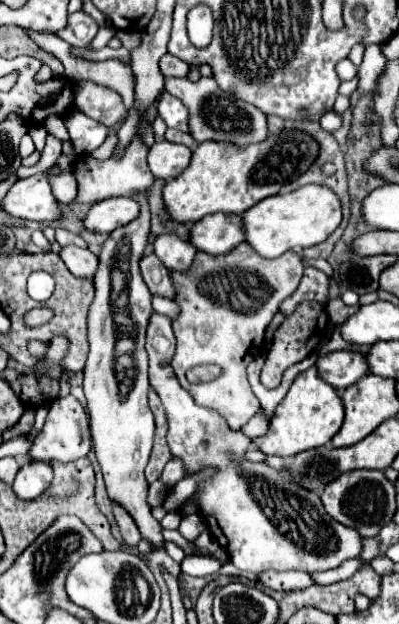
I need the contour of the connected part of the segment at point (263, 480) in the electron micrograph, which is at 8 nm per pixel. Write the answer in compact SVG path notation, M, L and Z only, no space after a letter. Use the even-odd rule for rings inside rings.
M153 313L147 329L149 381L167 411L167 441L171 453L183 459L189 475L209 465L219 467L211 479L199 483L193 497L199 499L199 511L209 523L219 545L227 549L229 561L241 571L251 573L291 569L315 573L335 569L345 559L359 557L363 551L361 535L335 519L329 519L329 515L325 515L325 507L321 507L319 495L289 483L289 479L265 463L251 463L243 459L251 441L241 431L233 433L215 411L193 403L189 391L185 391L173 375L173 351L175 333L171 329L171 319Z

